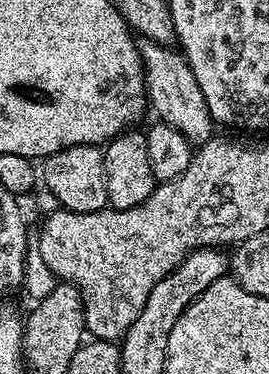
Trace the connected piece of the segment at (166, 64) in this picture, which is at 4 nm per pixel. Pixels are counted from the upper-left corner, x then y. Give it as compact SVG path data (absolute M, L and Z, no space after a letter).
M145 39L137 45L137 49L142 59L142 73L146 79L146 98L149 107L154 107L154 112L158 115L155 117L161 123L180 130L180 134L184 134L184 138L194 146L215 135L216 125L210 119L208 102L204 102L204 94L200 91L196 74L192 74L186 57L173 47Z

